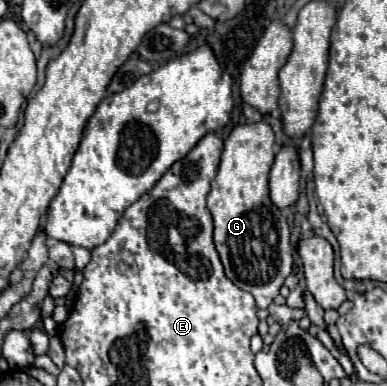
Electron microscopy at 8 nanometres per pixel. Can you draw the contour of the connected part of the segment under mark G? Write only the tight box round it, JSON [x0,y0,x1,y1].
[208,122,292,308]

